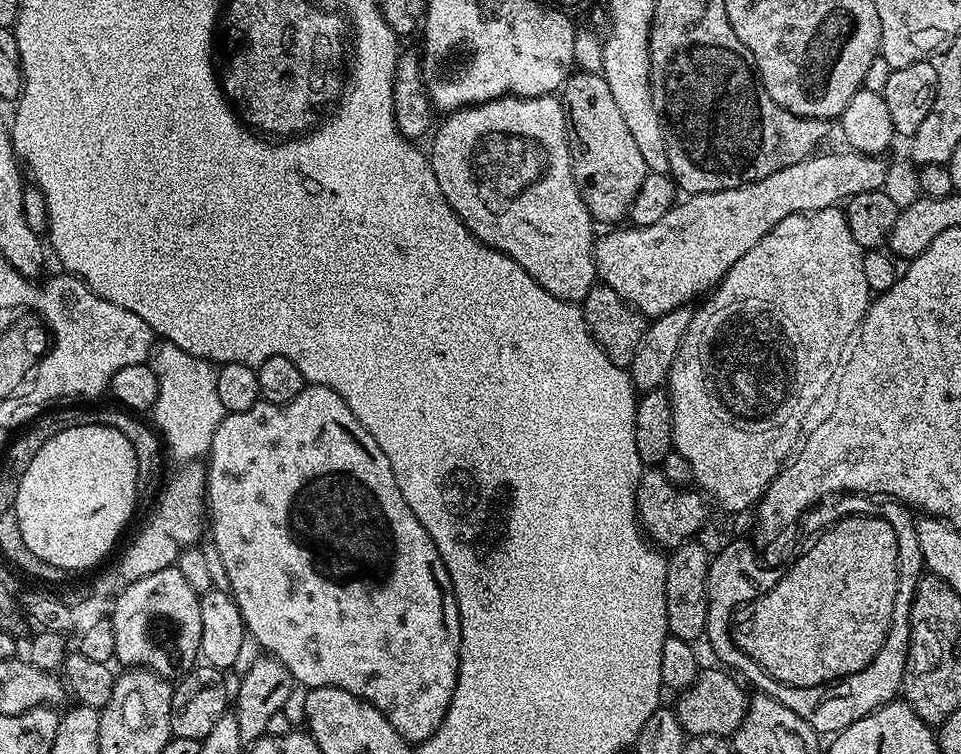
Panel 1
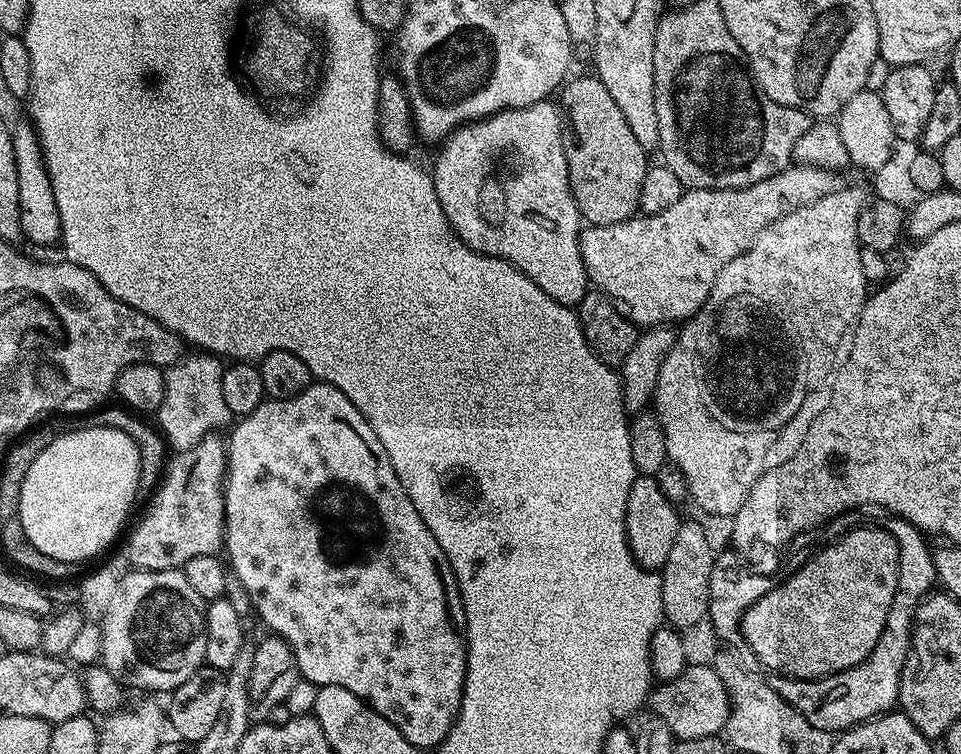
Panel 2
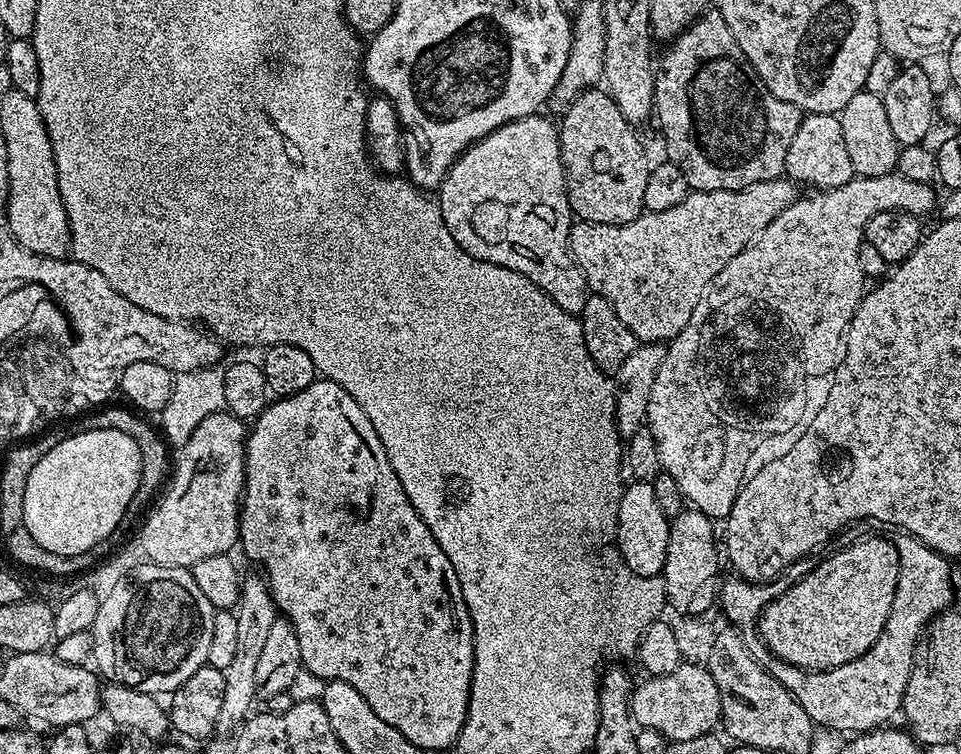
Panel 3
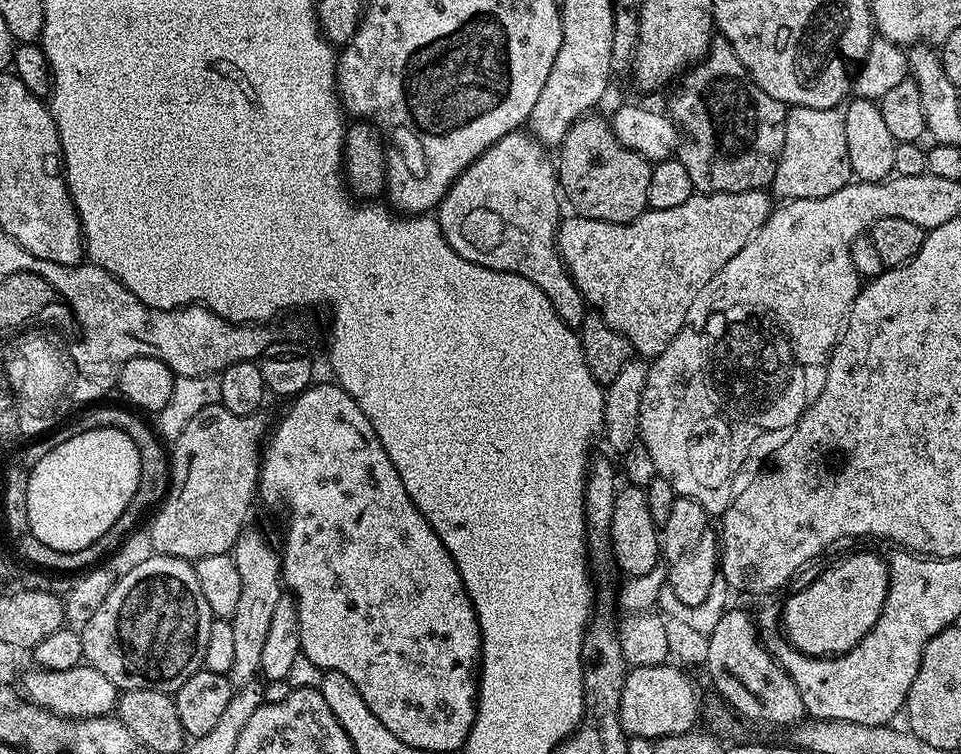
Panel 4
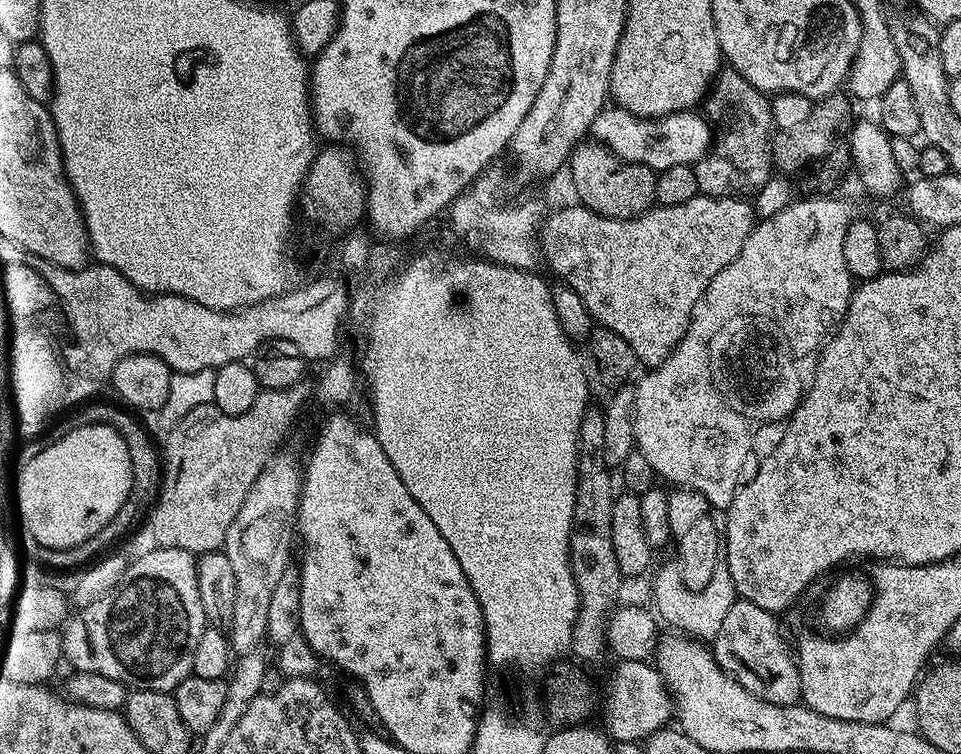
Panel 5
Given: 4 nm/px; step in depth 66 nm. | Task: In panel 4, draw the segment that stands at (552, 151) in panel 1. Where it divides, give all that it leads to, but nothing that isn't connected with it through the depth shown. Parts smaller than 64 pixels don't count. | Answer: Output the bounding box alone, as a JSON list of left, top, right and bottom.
[438,130,590,330]

